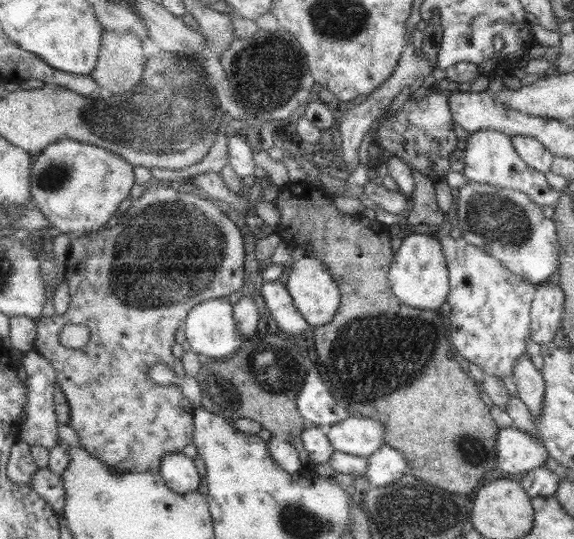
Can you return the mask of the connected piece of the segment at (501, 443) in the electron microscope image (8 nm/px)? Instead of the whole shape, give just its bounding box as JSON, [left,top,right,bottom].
[494,426,547,474]

